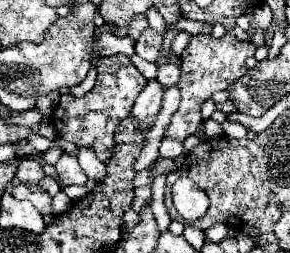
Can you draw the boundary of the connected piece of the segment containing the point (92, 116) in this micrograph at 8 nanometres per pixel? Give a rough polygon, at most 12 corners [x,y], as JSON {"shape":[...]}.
{"shape":[[125,54],[99,60],[83,96],[61,96],[59,138],[113,158],[115,130],[147,80]]}

